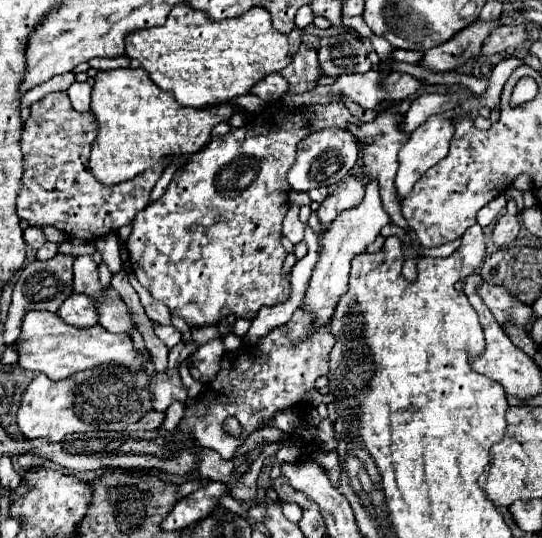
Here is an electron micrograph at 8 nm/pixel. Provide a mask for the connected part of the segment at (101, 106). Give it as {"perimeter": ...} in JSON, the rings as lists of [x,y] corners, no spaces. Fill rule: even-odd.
{"perimeter":[[[115,69],[115,71],[99,71],[95,77],[93,87],[93,103],[91,111],[95,119],[99,121],[99,135],[91,149],[91,171],[95,179],[103,185],[115,185],[129,181],[145,171],[145,165],[153,161],[161,161],[165,157],[189,157],[197,151],[201,151],[209,143],[211,129],[221,123],[229,121],[233,115],[233,105],[217,105],[217,107],[205,107],[205,109],[189,109],[177,105],[175,97],[171,93],[161,91],[143,69]]]}

